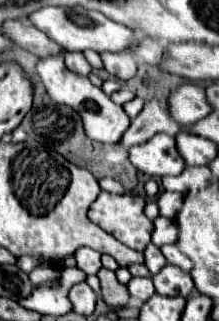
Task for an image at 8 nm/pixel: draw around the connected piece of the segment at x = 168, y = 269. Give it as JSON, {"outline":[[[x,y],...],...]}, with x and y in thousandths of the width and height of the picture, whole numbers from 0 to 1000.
{"outline":[[[763,822],[726,854],[699,860],[699,885],[708,903],[744,922],[836,922],[836,928],[854,928],[890,897],[881,866],[826,835],[781,822]]]}

